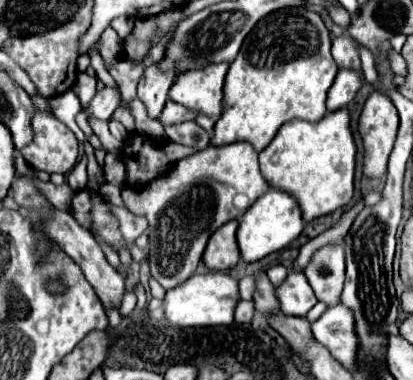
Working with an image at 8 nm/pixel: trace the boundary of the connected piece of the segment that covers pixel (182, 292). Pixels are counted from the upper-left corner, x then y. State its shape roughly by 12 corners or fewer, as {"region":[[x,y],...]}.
{"region":[[192,275],[166,291],[166,319],[180,327],[234,321],[238,281]]}

